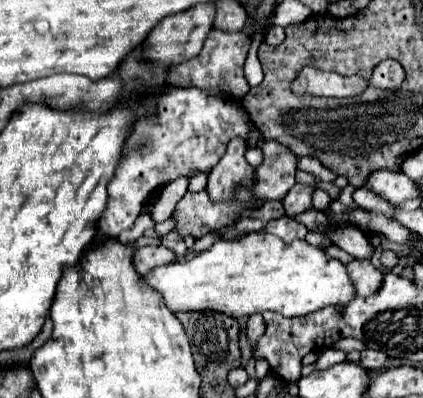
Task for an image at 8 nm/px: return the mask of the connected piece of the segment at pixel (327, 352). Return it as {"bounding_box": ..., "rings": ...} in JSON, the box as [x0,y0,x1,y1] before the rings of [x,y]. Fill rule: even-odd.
{"bounding_box":[315,348,345,370],"rings":[[[325,348],[323,352],[321,352],[321,356],[317,358],[317,362],[315,362],[315,370],[325,370],[325,368],[329,368],[329,366],[333,366],[333,364],[339,364],[339,362],[343,362],[345,360],[345,352],[341,352],[341,350],[333,350],[333,348]]]}

